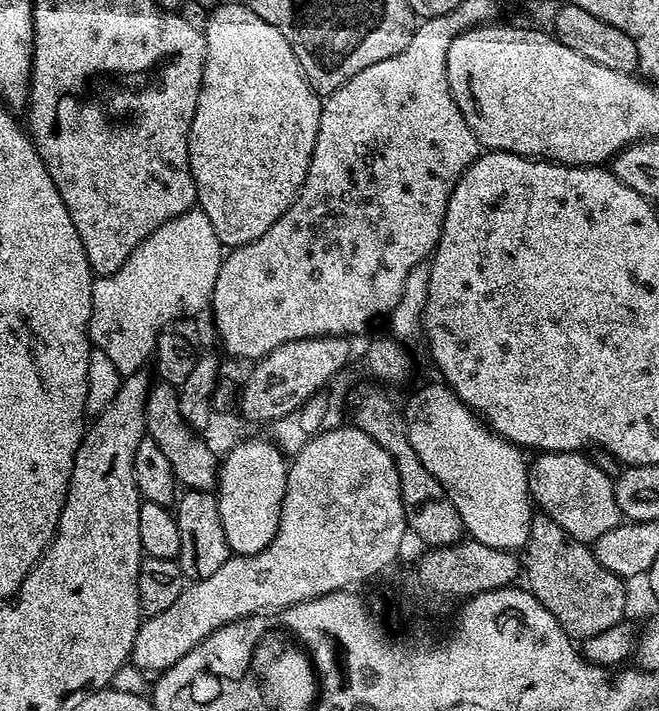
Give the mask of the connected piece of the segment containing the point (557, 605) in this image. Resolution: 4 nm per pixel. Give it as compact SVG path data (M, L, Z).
M533 515L528 542L522 552L522 568L526 576L528 572L528 591L550 610L550 614L554 614L564 633L577 641L602 634L602 630L610 630L610 626L625 619L624 611L628 608L625 581L606 570L589 545L571 537L548 516Z

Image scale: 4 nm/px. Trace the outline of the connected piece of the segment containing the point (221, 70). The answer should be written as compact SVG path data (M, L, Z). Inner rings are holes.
M242 2L236 4L217 3L216 7L208 13L208 24L202 30L204 41L206 42L206 58L208 61L204 63L204 73L202 74L202 82L200 83L200 93L198 94L198 106L194 110L194 122L190 126L190 134L188 135L188 161L190 162L190 170L192 177L196 183L196 204L206 214L206 218L210 218L210 226L214 226L214 234L218 234L221 245L227 246L229 249L241 248L243 244L254 242L258 238L262 238L262 234L266 234L266 230L270 230L270 226L274 226L274 222L278 222L278 218L282 218L282 214L286 214L286 210L294 202L294 198L300 193L300 187L304 184L304 180L308 176L308 167L310 166L310 158L314 150L314 142L318 138L318 122L320 121L321 97L308 84L308 79L304 76L304 72L300 69L298 58L294 58L294 50L290 50L290 42L286 42L286 38L282 34L282 30L274 30L274 26L270 26L270 22L266 22L263 18L258 18L258 14L254 14L254 10L250 10Z

